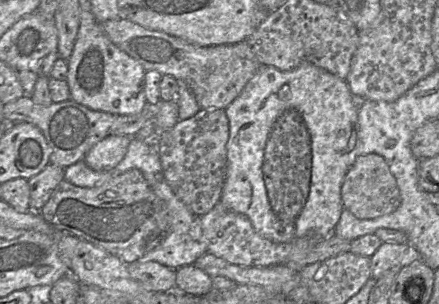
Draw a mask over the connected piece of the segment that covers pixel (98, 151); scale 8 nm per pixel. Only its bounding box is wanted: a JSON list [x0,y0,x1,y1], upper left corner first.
[83,134,131,171]

